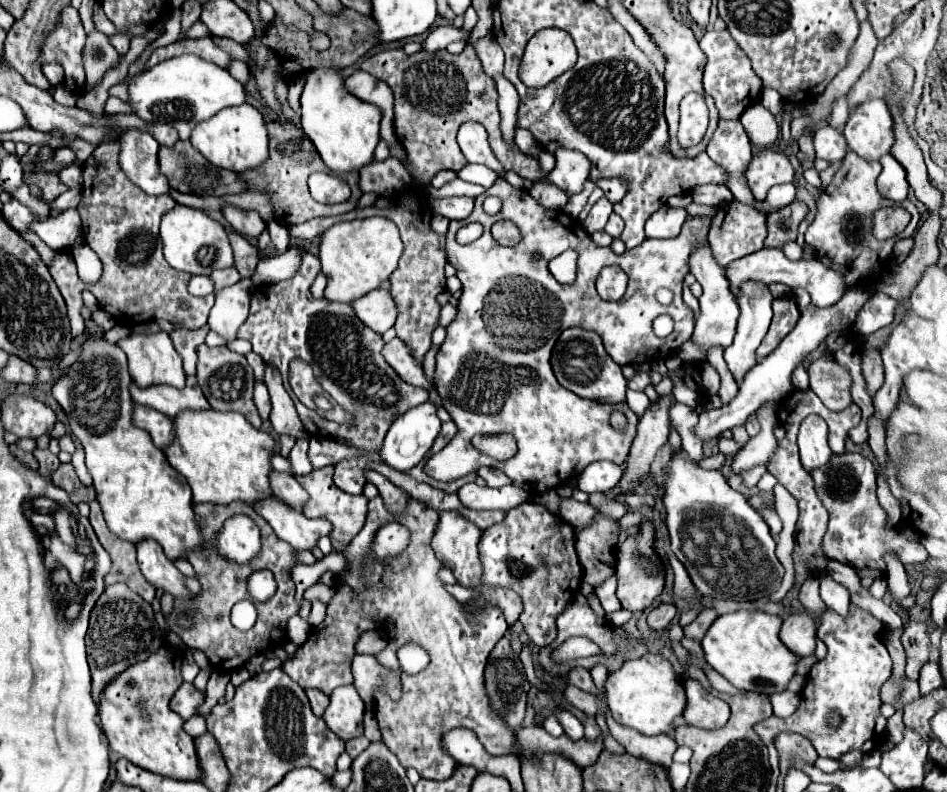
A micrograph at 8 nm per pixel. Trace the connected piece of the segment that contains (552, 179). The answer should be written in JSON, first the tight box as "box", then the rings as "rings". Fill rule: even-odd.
{"box":[542,149,590,195],"rings":[[[558,149],[556,167],[542,181],[556,185],[558,189],[566,191],[568,195],[576,195],[584,189],[584,183],[588,181],[588,171],[590,171],[590,161],[582,153]]]}

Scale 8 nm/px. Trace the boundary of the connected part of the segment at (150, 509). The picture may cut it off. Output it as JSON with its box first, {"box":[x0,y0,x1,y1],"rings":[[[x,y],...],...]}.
{"box":[52,339,208,561],"rings":[[[86,339],[84,345],[84,357],[82,361],[74,363],[70,373],[60,377],[56,385],[52,387],[54,399],[62,405],[72,435],[76,435],[86,451],[86,467],[94,479],[94,489],[96,489],[96,499],[104,511],[106,525],[110,531],[136,545],[144,539],[154,539],[162,545],[166,557],[170,561],[176,559],[186,559],[190,551],[202,551],[208,549],[208,541],[202,535],[202,529],[198,527],[192,511],[192,497],[190,497],[190,487],[184,481],[182,475],[170,467],[166,457],[158,447],[154,447],[152,437],[148,431],[138,429],[132,425],[132,397],[128,393],[128,385],[132,383],[128,365],[126,365],[126,355],[118,349],[118,345],[110,345],[104,339]]]}

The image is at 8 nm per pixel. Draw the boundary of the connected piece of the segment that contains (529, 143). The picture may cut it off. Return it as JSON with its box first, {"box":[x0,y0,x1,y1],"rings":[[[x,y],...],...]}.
{"box":[514,129,540,157],"rings":[[[516,129],[516,137],[514,137],[514,143],[518,145],[518,149],[522,151],[522,153],[526,153],[526,155],[530,155],[530,157],[538,157],[538,153],[540,153],[540,145],[538,145],[538,141],[534,139],[534,135],[528,131],[528,129]]]}

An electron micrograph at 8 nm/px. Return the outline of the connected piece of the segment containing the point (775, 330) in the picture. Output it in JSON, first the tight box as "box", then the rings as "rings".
{"box":[758,295,800,359],"rings":[[[792,295],[776,299],[772,303],[772,309],[774,309],[774,319],[772,319],[768,335],[764,337],[762,345],[758,347],[758,359],[770,355],[770,351],[774,351],[774,347],[778,347],[778,343],[790,333],[790,327],[794,327],[794,323],[798,323],[800,311],[798,311],[796,299]]]}

